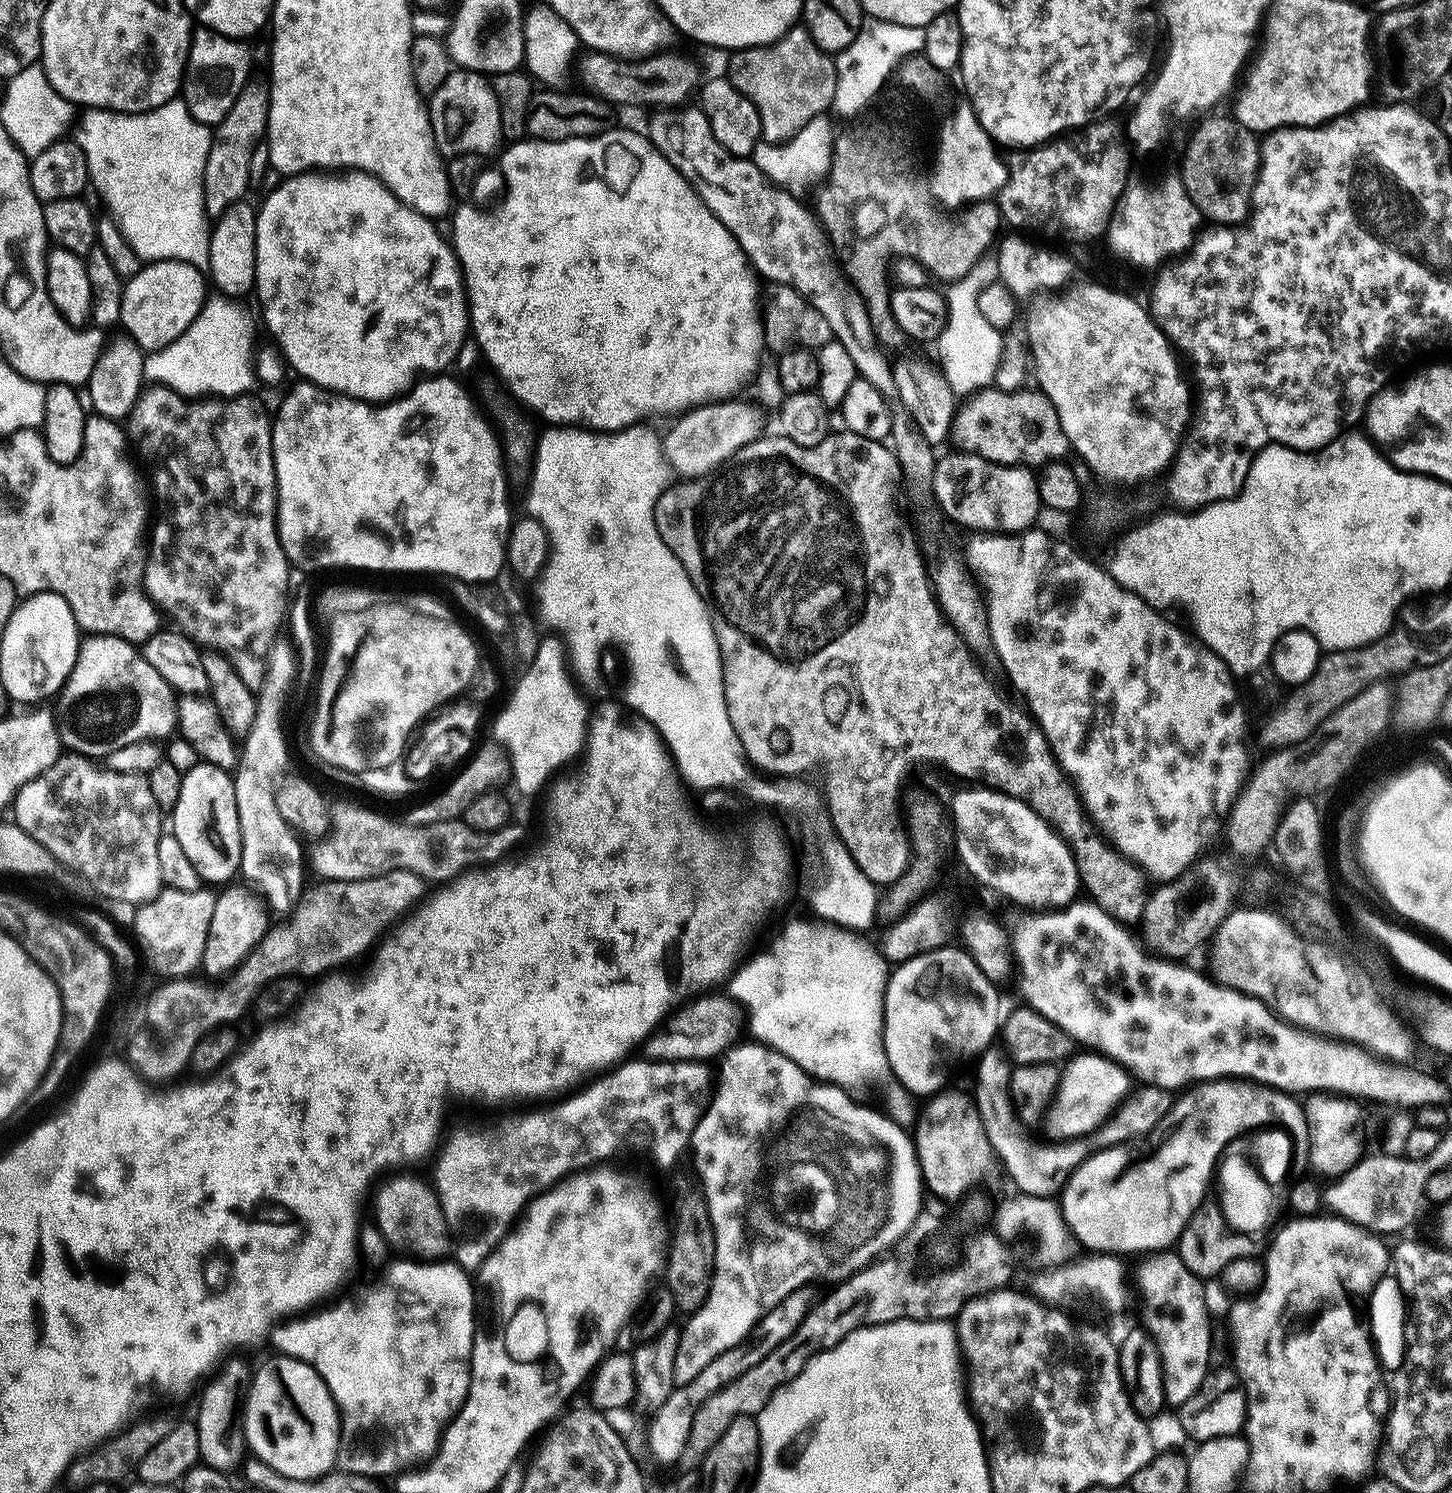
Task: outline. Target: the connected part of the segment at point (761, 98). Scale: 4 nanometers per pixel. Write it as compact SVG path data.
M794 26L773 44L738 48L729 56L732 57L728 60L726 78L754 102L760 114L760 134L765 141L781 144L798 134L811 119L831 109L836 82L835 59L818 47L807 28Z

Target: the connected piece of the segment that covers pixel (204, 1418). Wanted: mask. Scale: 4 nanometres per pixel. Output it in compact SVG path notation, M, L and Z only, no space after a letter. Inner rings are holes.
M232 1356L228 1361L225 1359L215 1369L211 1379L203 1385L205 1388L204 1393L200 1396L200 1409L197 1410L196 1417L194 1417L194 1423L198 1430L200 1460L207 1467L217 1468L219 1472L231 1473L232 1467L236 1463L237 1467L246 1456L244 1425L242 1423L242 1386L247 1385L249 1380L250 1364L248 1368L247 1362L242 1357Z

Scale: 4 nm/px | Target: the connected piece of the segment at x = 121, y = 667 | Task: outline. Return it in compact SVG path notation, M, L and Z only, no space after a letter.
M92 634L81 643L76 665L64 684L61 698L58 723L63 747L87 758L107 758L114 750L122 750L122 746L130 746L143 740L164 742L178 728L177 693L168 685L166 678L162 678L162 674L158 674L158 670L154 670L154 666L146 662L143 651L137 645L117 636Z

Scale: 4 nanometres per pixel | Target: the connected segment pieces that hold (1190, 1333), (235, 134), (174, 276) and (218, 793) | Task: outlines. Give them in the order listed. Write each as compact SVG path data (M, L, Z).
M1161 1250L1149 1255L1138 1272L1140 1288L1144 1294L1143 1327L1152 1335L1160 1350L1160 1361L1164 1370L1164 1403L1169 1409L1183 1409L1192 1396L1198 1394L1202 1382L1207 1378L1212 1360L1212 1330L1208 1326L1208 1304L1204 1301L1205 1281L1195 1276L1182 1262L1175 1251Z
M249 79L234 106L230 106L226 118L214 128L214 139L204 171L204 210L212 218L220 217L232 204L243 201L246 196L244 191L250 188L250 154L263 139L268 126L268 84L256 79Z
M155 260L145 263L138 274L125 281L122 296L122 326L141 351L160 351L176 341L189 328L207 299L205 273L181 260Z
M196 762L189 772L183 773L178 802L170 809L170 831L178 838L186 858L194 862L194 870L198 870L201 881L208 886L227 885L231 881L228 879L240 870L242 834L232 781L233 777L225 769Z

